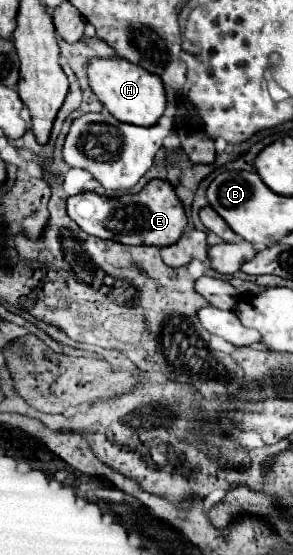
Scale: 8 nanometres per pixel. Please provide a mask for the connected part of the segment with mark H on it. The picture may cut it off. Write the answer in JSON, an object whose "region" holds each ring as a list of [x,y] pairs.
{"region":[[[122,56],[110,58],[90,58],[88,60],[88,82],[98,100],[108,108],[116,120],[134,126],[152,126],[166,110],[166,92],[162,80],[144,68],[124,60]]]}

